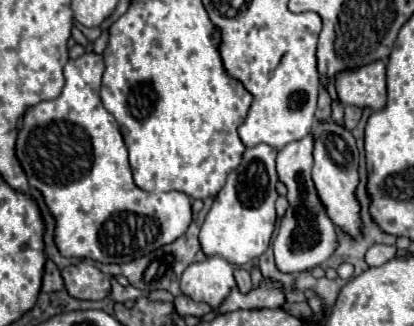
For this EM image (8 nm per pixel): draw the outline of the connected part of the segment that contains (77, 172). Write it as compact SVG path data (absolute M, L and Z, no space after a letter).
M85 53L65 65L65 87L61 95L53 101L41 101L25 113L17 137L17 159L29 177L29 185L43 193L47 207L57 219L55 243L61 255L99 263L125 263L181 237L191 225L191 199L181 191L153 195L135 185L121 131L99 97L103 69L103 55L95 53Z

